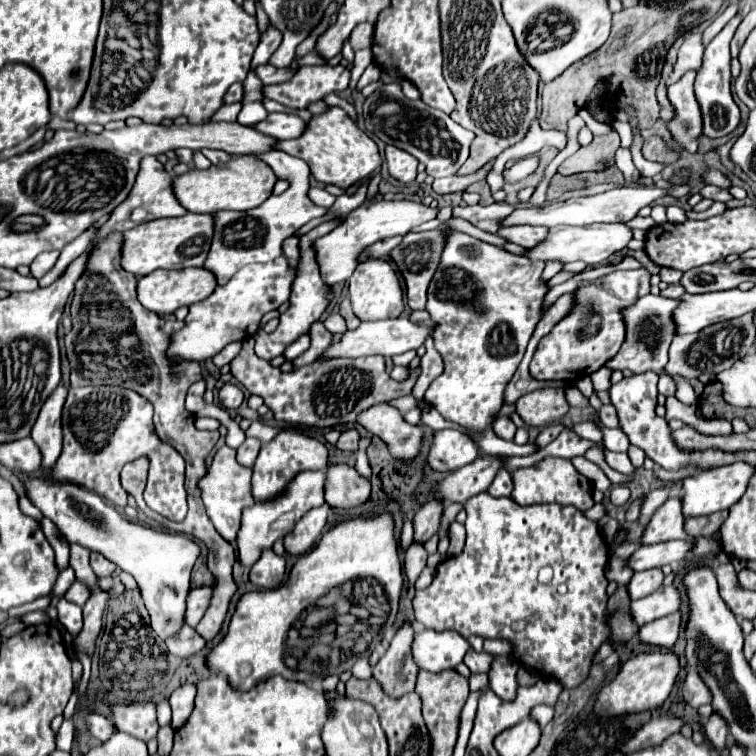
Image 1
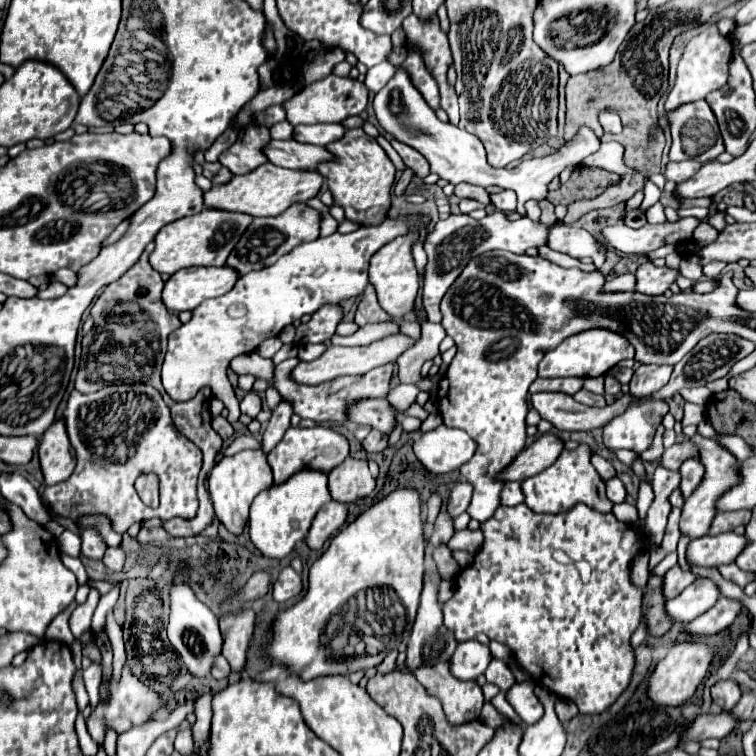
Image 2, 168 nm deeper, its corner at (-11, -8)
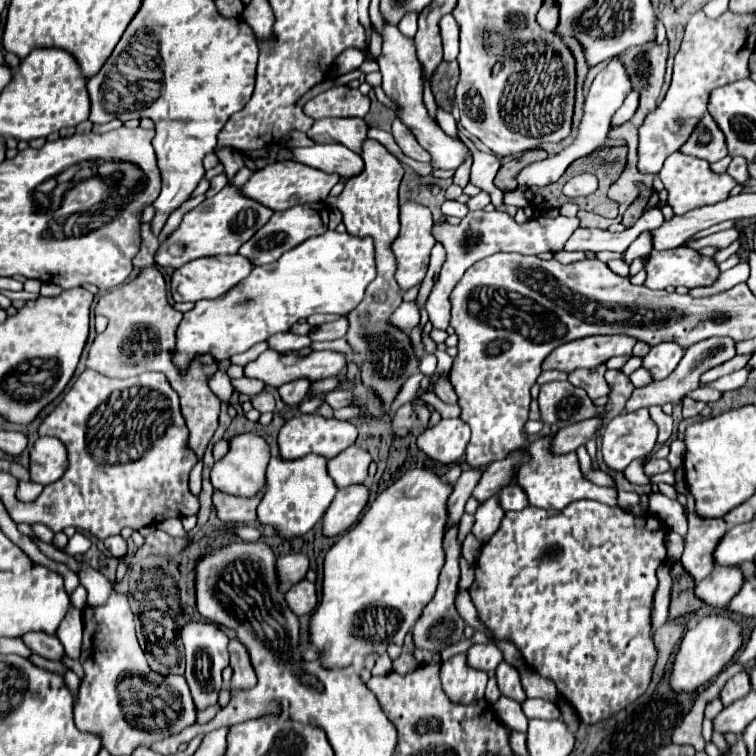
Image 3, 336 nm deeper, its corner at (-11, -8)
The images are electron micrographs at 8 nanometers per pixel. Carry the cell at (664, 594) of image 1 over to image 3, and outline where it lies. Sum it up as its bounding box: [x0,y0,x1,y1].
[695,566,745,608]

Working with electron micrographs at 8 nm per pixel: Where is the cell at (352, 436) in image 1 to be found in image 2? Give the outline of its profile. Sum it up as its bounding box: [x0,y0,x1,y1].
[361,430,387,452]

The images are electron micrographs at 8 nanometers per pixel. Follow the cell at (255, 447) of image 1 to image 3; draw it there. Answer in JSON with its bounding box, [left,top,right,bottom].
[279,378,311,406]

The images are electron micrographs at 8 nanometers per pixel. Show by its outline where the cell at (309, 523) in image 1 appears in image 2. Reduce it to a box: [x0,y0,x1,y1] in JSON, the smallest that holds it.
[305,500,347,550]

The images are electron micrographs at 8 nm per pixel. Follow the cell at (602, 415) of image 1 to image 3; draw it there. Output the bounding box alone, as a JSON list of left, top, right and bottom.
[569,364,609,400]

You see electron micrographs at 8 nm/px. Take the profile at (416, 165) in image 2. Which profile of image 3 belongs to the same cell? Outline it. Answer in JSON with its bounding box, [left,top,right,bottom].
[393,120,431,162]

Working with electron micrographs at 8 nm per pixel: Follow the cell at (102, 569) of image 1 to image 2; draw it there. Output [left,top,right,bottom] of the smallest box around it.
[103,548,125,572]

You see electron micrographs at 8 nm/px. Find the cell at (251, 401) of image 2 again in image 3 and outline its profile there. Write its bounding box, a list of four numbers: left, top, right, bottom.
[251,390,275,412]

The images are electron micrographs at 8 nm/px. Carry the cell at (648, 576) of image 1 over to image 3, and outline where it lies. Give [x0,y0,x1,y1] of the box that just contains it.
[681,492,727,582]

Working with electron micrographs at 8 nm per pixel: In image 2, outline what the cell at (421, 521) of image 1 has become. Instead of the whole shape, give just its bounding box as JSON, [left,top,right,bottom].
[447,482,471,518]

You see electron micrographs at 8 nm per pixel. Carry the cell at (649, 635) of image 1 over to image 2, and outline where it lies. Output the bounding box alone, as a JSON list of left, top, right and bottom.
[683,598,741,636]

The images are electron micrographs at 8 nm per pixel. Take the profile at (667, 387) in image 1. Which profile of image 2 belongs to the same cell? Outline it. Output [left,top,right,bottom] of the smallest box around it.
[679,386,711,404]

